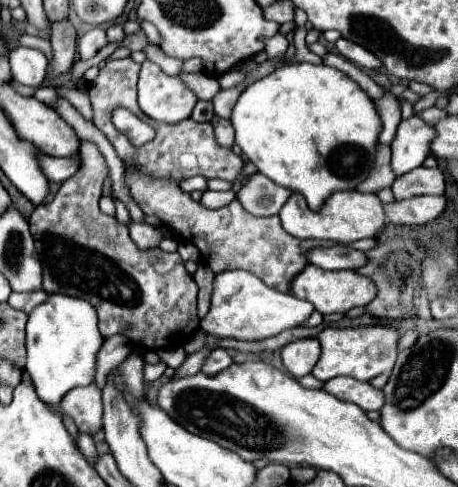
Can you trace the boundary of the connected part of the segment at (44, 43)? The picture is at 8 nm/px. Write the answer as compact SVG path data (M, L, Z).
M22 35L22 40L20 39L20 43L23 46L29 46L39 49L46 55L46 57L48 57L49 61L50 59L52 59L52 48L48 40L42 39L37 36Z

